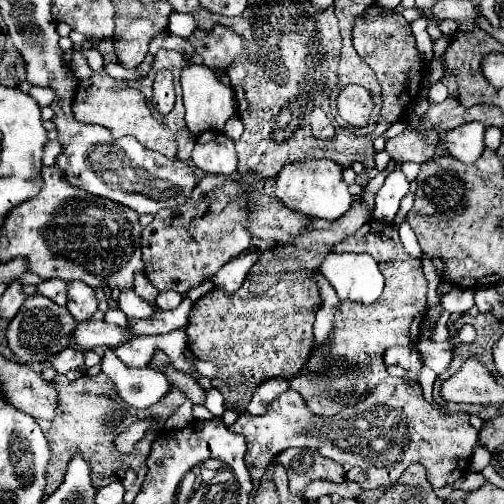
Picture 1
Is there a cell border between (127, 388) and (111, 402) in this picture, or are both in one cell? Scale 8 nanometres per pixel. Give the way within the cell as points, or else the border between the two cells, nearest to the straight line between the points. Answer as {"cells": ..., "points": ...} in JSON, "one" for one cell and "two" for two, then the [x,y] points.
{"cells":"two","points":[[102,372],[106,373],[113,380],[119,397],[127,405],[135,409],[152,407],[167,395],[172,387]]}

